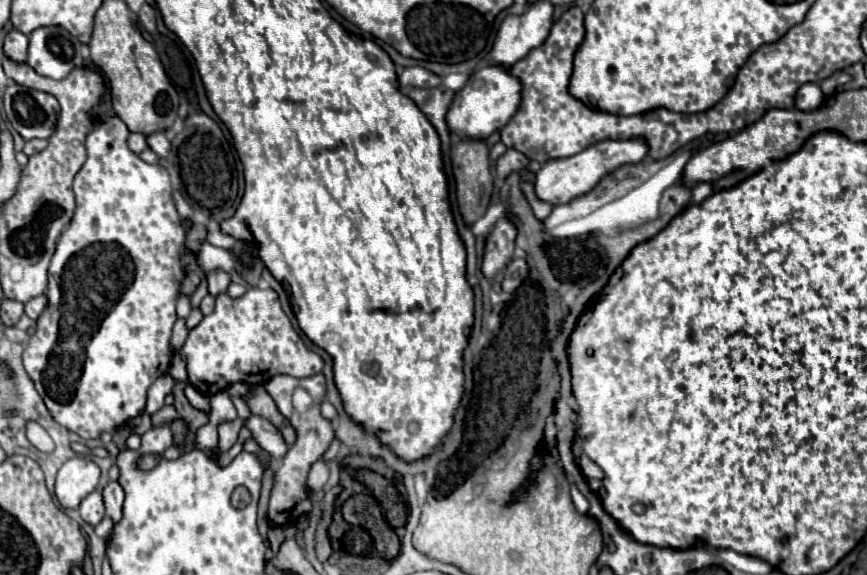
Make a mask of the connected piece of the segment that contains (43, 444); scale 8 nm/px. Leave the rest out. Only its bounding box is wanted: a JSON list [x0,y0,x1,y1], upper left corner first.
[26,421,54,453]

